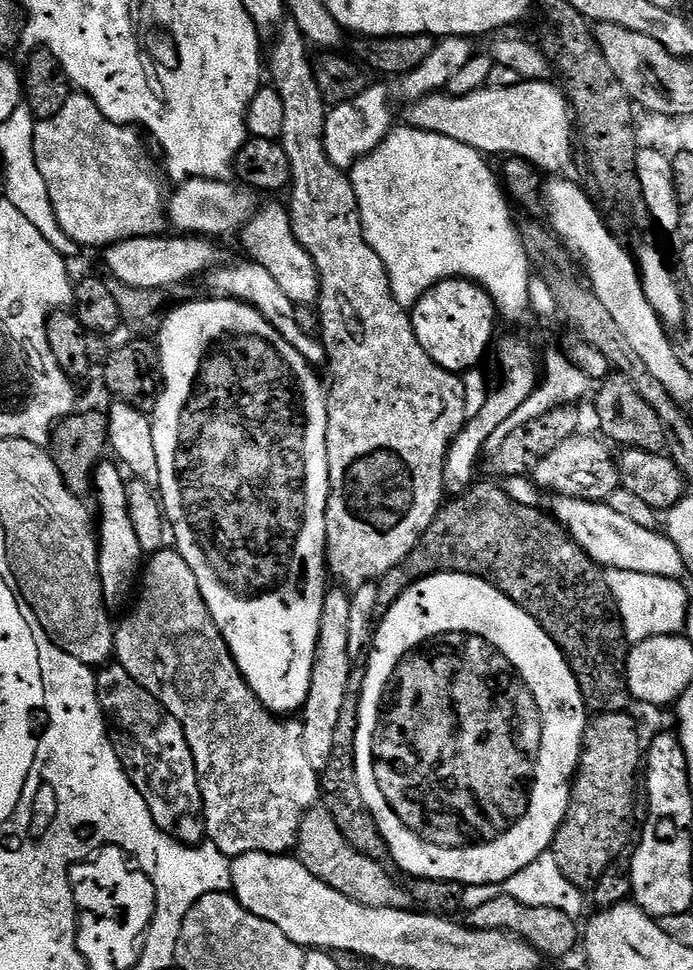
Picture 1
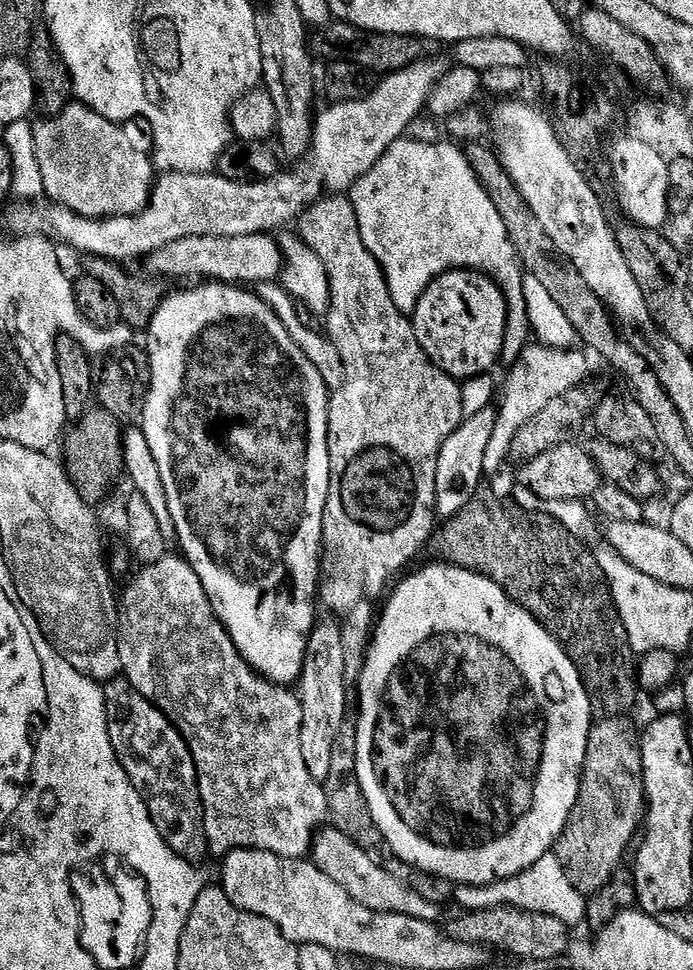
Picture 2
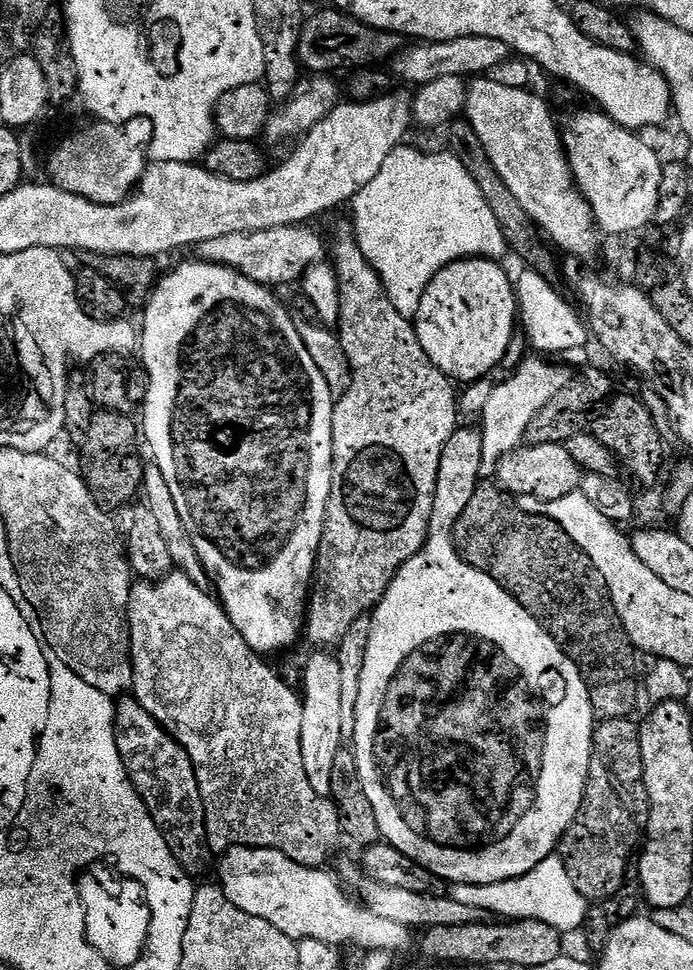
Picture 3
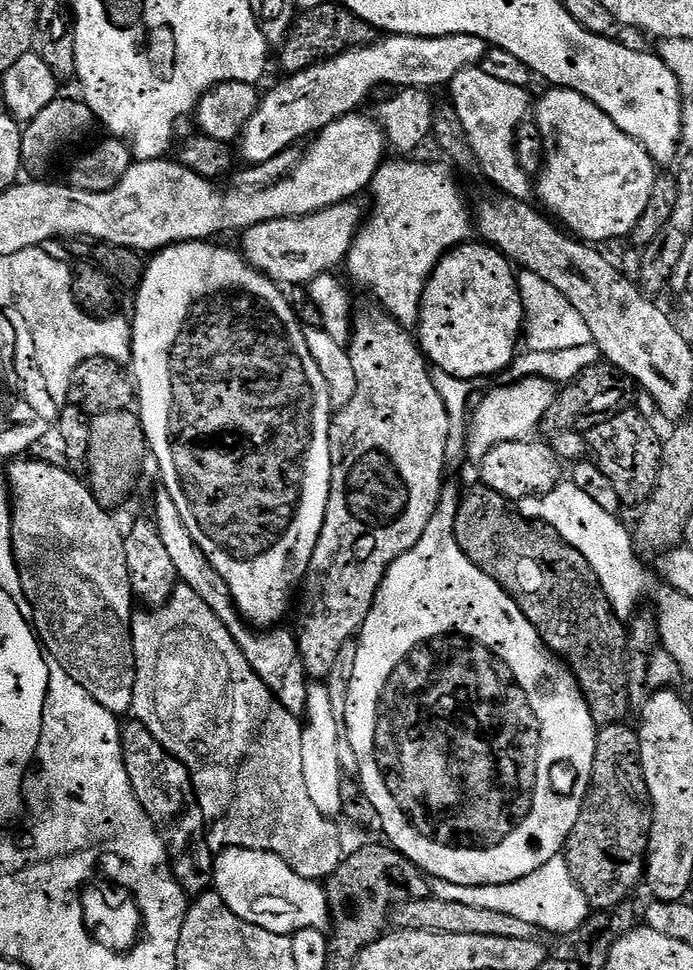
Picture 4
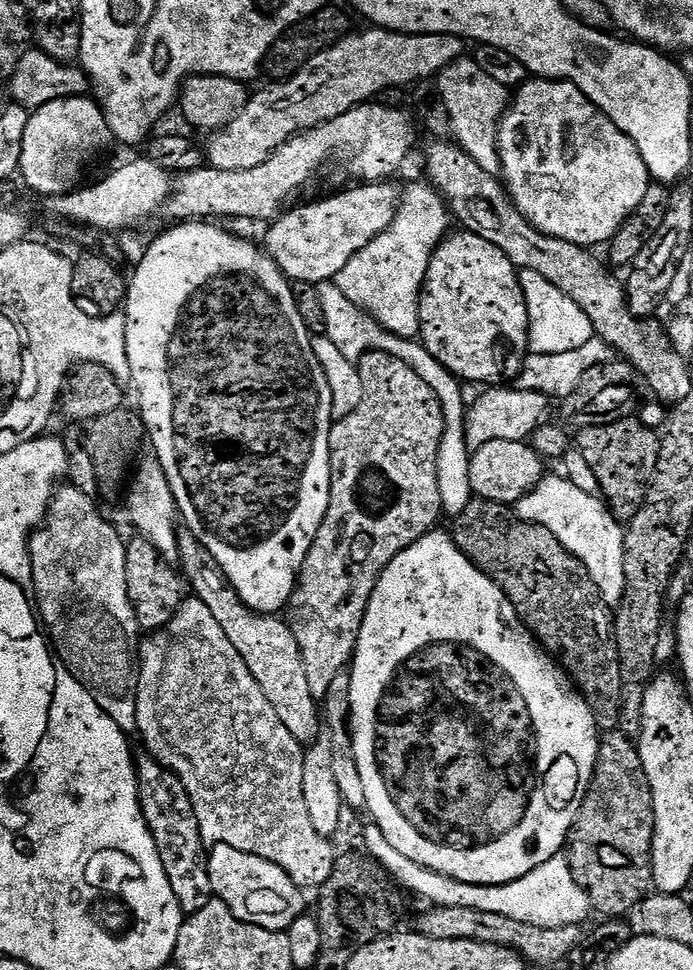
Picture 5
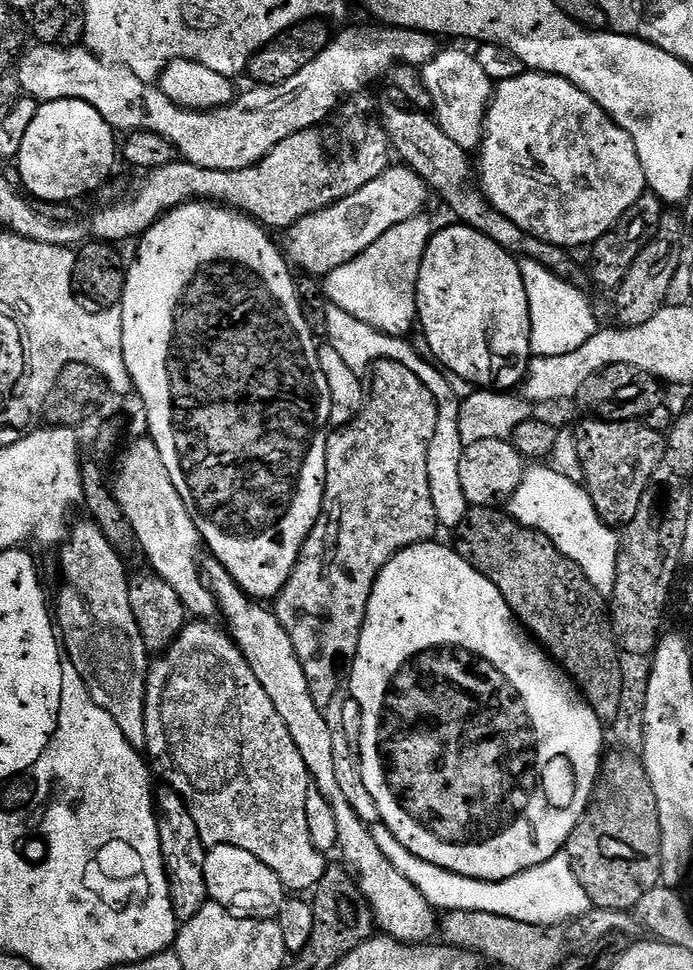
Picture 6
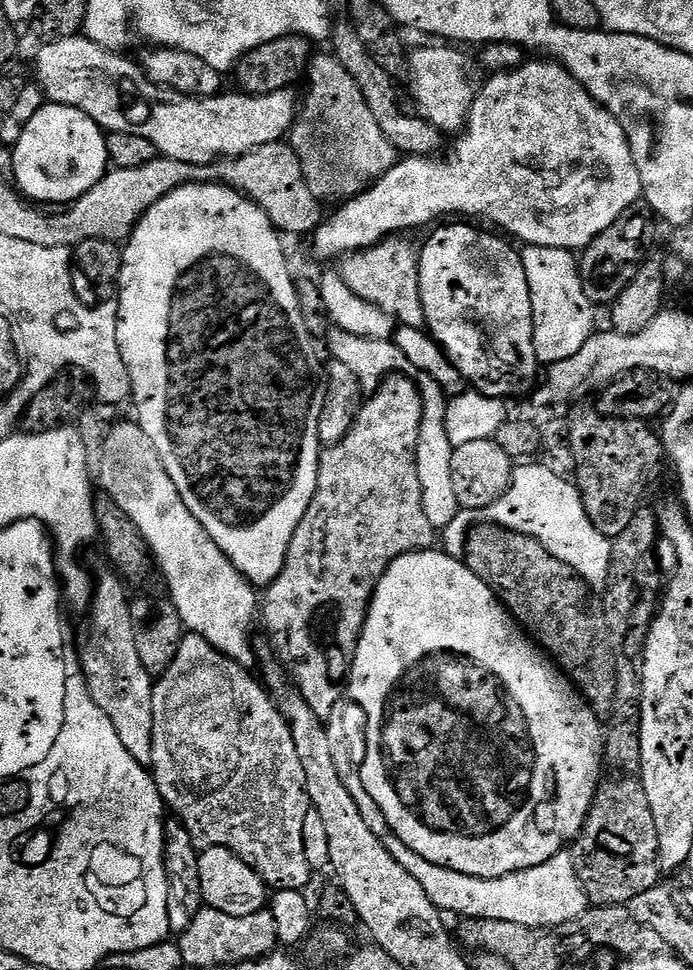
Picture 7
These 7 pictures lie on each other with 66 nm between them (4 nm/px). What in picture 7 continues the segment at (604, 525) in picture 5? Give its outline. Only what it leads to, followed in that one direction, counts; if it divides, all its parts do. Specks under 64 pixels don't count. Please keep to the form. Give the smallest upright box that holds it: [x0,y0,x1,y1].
[486,462,612,590]

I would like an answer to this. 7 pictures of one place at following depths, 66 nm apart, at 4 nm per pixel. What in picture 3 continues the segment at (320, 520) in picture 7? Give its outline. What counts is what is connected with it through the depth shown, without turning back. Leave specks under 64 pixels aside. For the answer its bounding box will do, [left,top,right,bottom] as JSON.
[306,234,456,650]

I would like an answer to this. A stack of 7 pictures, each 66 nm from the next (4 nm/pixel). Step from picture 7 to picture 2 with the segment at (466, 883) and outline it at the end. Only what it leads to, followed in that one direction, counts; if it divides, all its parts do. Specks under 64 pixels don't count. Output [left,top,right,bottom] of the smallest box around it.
[454,854,586,926]

